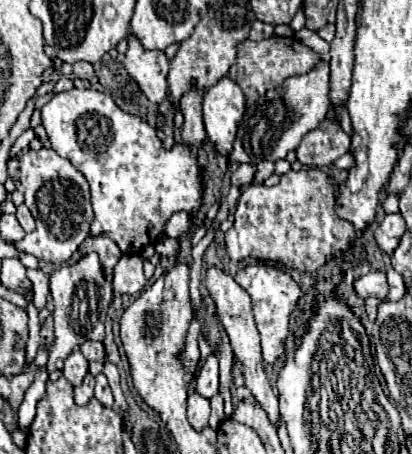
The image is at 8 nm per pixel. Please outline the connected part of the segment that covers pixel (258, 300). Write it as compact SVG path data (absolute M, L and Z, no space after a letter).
M248 263L240 271L236 271L234 279L248 291L252 297L252 311L254 319L262 337L262 359L264 363L273 364L278 357L284 355L286 339L290 337L292 329L290 323L294 319L294 309L304 297L304 291L298 287L298 283L292 279L292 275L284 269L276 269L264 263Z

